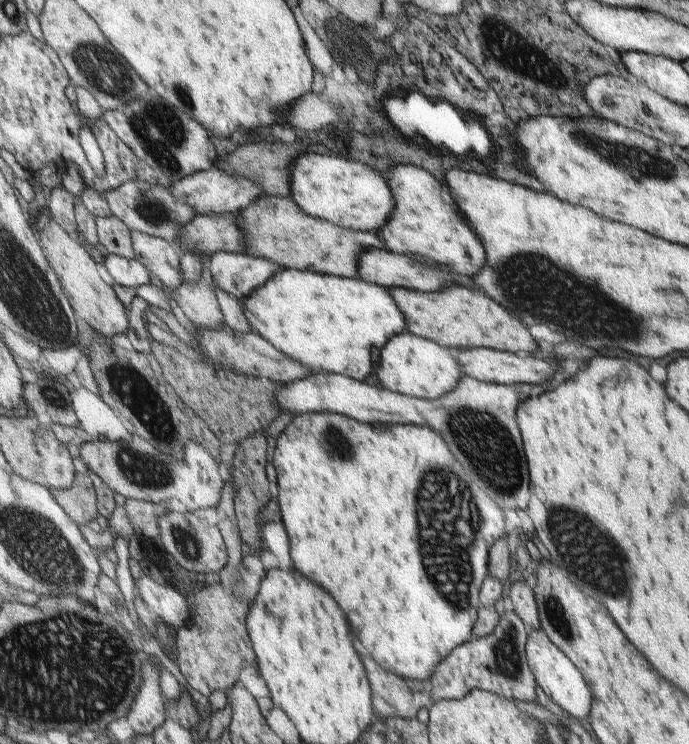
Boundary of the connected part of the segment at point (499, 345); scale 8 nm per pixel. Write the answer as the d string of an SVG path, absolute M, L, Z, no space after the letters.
M447 285L437 291L421 292L400 286L388 286L389 295L406 321L405 331L434 341L455 352L458 349L487 347L498 351L537 353L529 332L501 306L469 286Z

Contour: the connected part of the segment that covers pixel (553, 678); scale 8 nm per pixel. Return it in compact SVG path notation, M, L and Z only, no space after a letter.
M542 629L528 631L526 640L526 660L533 670L539 688L543 690L545 696L549 696L552 702L562 708L568 716L575 719L585 718L590 710L591 693L587 684L574 664L571 664L565 655L550 641L549 637Z

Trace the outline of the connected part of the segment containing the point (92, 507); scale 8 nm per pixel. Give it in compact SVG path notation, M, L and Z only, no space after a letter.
M89 470L76 474L76 483L71 488L48 488L59 506L69 514L75 524L82 526L97 518L98 499Z

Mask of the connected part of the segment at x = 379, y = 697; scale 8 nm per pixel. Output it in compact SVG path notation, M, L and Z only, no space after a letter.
M353 638L351 642L353 642L353 648L357 650L363 666L365 666L367 678L369 678L371 702L375 708L376 718L412 719L415 717L417 710L427 704L427 698L423 694L419 694L419 691L409 690L406 682L400 676L383 670L377 662L373 662L369 652L363 648L363 644L357 638Z

